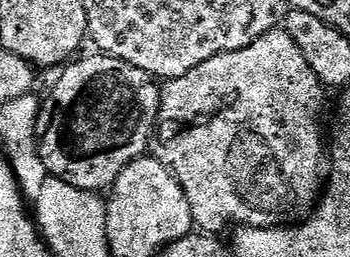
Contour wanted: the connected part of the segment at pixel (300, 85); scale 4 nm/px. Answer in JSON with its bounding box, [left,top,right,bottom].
[155,29,327,236]

